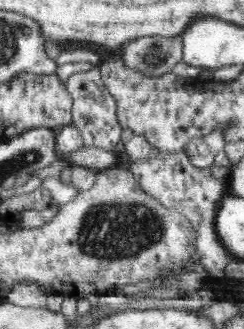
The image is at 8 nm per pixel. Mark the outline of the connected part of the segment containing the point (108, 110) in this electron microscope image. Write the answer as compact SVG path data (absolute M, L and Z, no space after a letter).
M100 71L74 73L67 78L66 85L73 104L71 107L72 124L80 130L84 145L98 147L105 151L114 151L118 142L126 138L126 135L117 120L114 97L105 87Z

